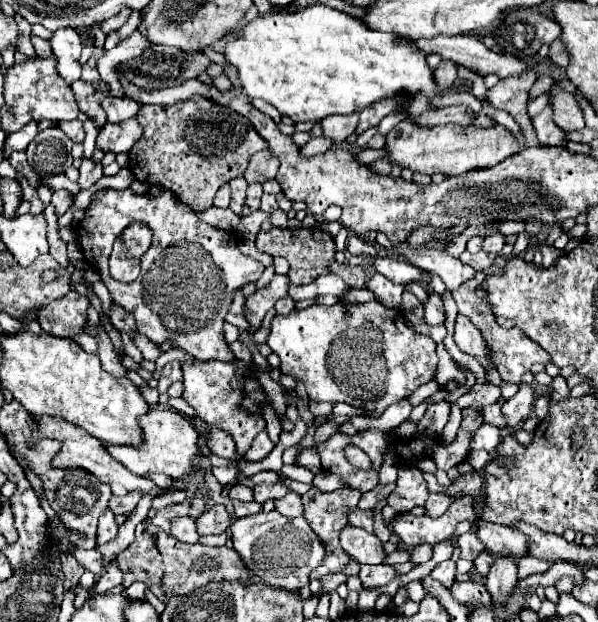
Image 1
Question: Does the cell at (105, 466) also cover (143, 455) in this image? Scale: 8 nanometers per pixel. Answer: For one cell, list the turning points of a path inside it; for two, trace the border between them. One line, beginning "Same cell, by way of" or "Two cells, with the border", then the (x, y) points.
Two cells, with the border (107, 444), (106, 448), (111, 457), (115, 458), (115, 461), (121, 462), (121, 465), (124, 465), (131, 473), (145, 476)

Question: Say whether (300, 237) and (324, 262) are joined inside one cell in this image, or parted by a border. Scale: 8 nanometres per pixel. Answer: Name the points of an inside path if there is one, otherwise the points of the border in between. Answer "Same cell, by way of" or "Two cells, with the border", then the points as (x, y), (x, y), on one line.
Same cell, by way of (316, 249)

